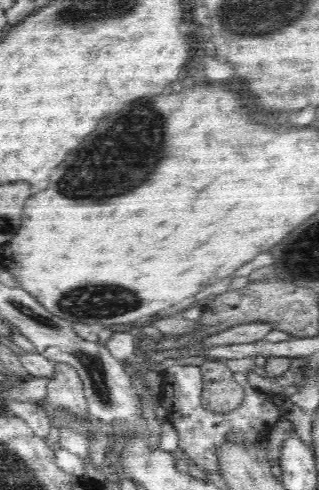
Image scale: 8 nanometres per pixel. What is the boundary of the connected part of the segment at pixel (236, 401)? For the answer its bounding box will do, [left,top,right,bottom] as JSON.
[199,360,244,413]

